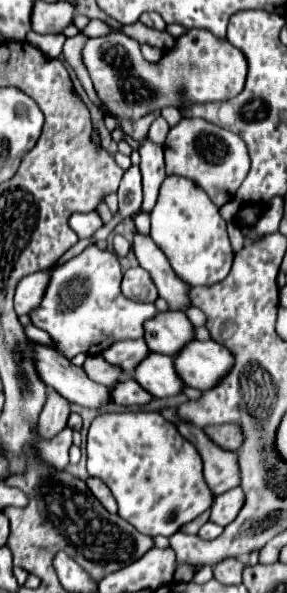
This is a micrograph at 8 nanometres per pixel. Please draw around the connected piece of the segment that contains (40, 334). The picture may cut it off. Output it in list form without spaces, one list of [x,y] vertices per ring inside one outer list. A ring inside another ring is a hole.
[[[25,324],[23,328],[25,328],[25,334],[29,334],[31,340],[35,340],[35,342],[39,342],[39,344],[45,344],[45,346],[53,346],[53,342],[51,342],[51,338],[47,336],[47,332],[35,328],[33,324]]]

